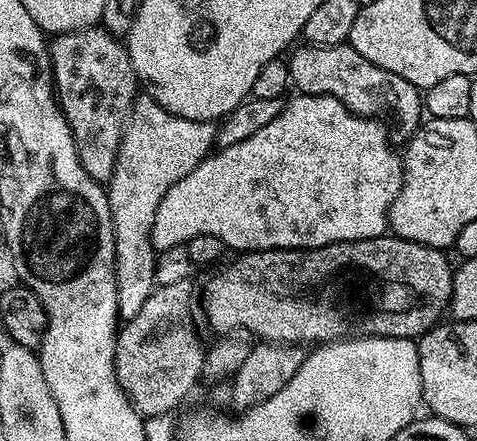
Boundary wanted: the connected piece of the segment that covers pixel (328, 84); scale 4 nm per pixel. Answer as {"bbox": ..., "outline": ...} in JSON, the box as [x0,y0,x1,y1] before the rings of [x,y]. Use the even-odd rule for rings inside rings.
{"bbox":[289,42,422,133],"outline":[[[346,42],[334,44],[330,48],[301,47],[295,47],[289,53],[290,80],[298,87],[295,89],[299,93],[307,96],[331,96],[358,116],[395,116],[402,132],[409,133],[419,123],[418,115],[422,112],[419,89],[414,88],[412,82],[400,78],[400,74],[391,74],[389,70],[380,70],[380,66],[372,66],[364,54],[356,54],[356,50]]]}

